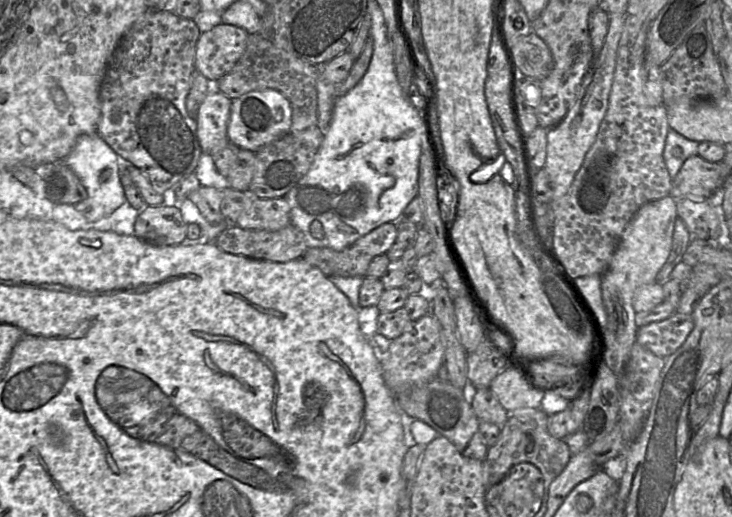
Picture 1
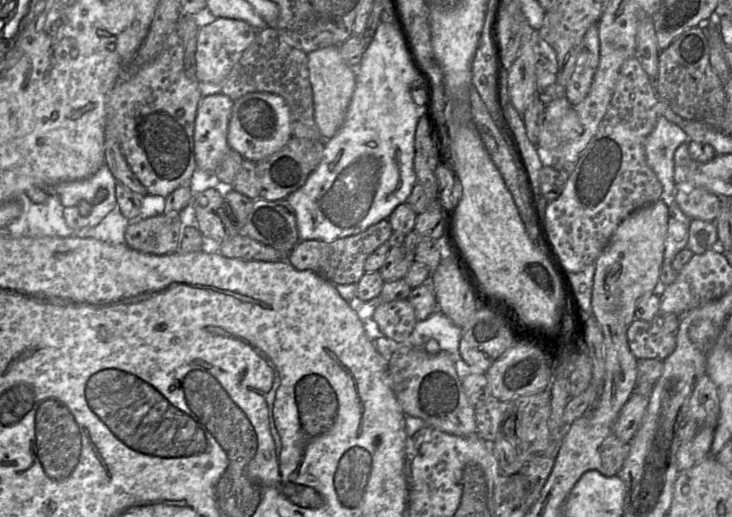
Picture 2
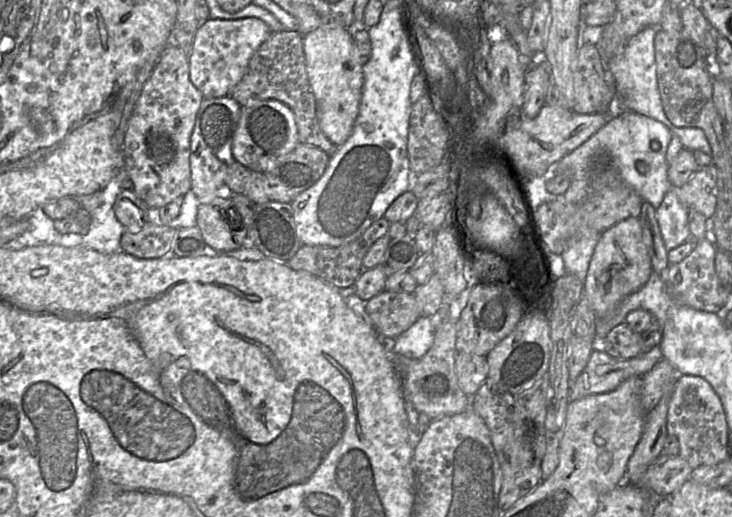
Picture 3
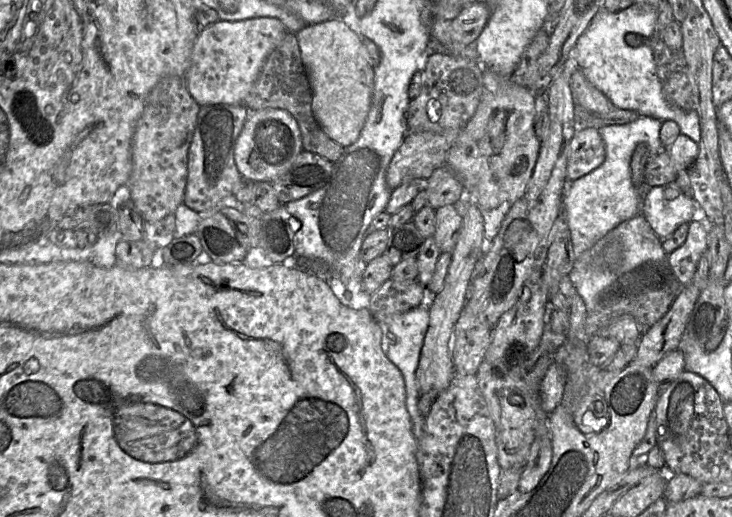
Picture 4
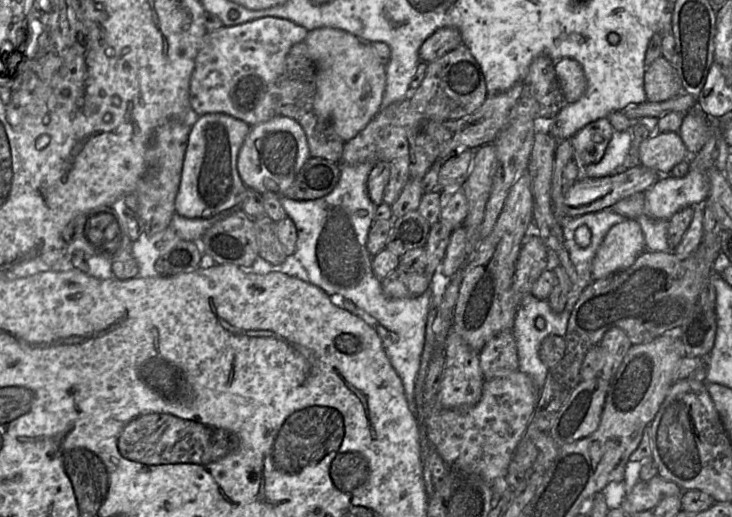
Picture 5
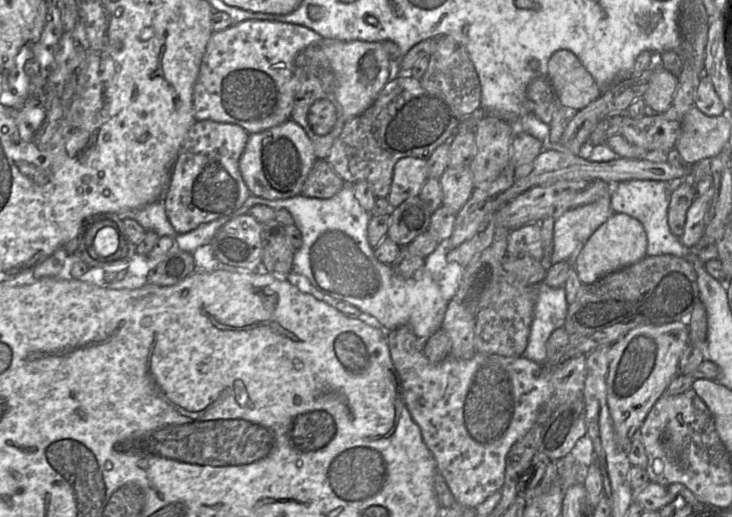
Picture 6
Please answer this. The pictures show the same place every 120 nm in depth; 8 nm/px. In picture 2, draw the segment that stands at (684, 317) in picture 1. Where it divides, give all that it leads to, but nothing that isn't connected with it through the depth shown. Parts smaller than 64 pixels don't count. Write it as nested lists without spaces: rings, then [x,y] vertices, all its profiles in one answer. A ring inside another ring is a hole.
[[[634,319],[627,330],[629,348],[638,359],[665,360],[676,348],[675,333],[663,330],[655,320]]]

